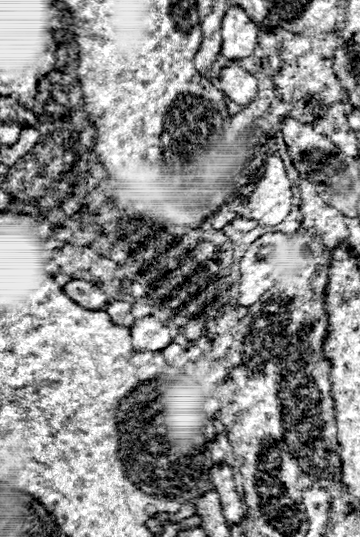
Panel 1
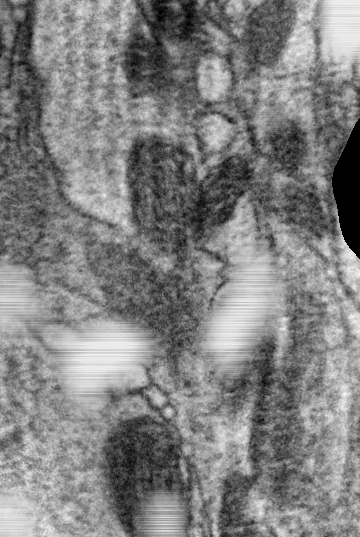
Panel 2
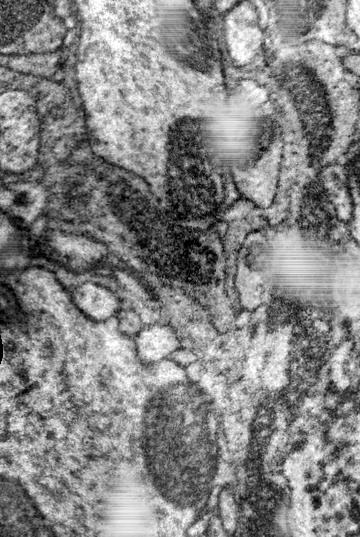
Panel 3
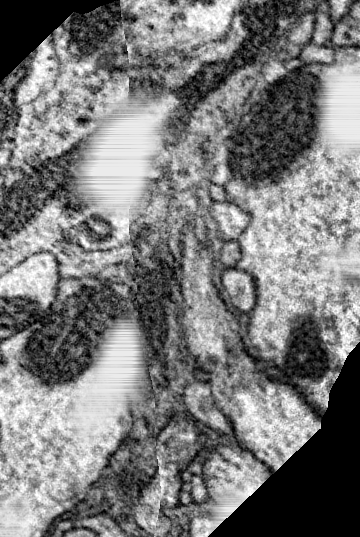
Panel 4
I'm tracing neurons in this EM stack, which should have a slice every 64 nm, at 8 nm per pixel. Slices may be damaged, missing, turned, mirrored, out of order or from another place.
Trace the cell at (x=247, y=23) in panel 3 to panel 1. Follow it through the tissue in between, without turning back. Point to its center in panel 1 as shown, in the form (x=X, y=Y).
(x=239, y=33)

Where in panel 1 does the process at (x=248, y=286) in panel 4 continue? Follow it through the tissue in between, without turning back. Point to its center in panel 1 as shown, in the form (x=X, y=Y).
(x=85, y=292)

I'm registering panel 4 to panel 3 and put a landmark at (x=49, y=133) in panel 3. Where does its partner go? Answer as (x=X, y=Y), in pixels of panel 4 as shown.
(x=144, y=468)

